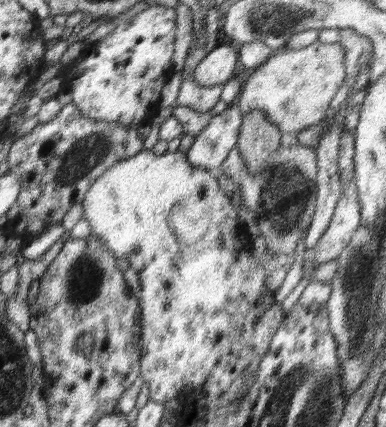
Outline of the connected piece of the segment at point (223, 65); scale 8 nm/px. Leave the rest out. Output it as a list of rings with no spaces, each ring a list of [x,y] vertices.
[[[219,42],[195,68],[195,83],[201,87],[225,84],[234,77],[238,59],[238,53],[230,43]]]

